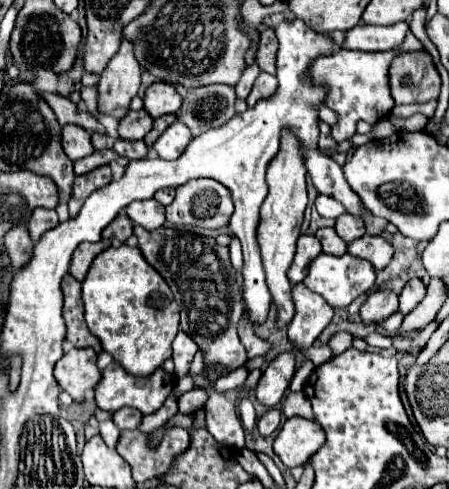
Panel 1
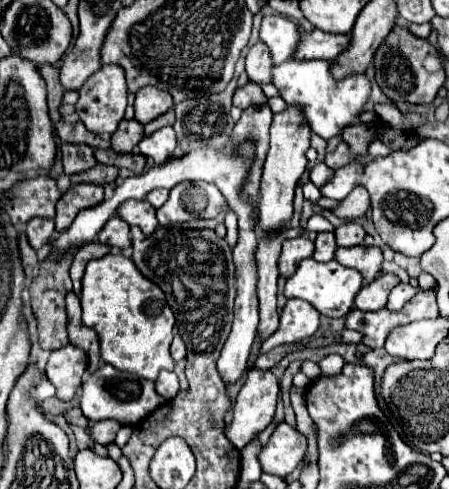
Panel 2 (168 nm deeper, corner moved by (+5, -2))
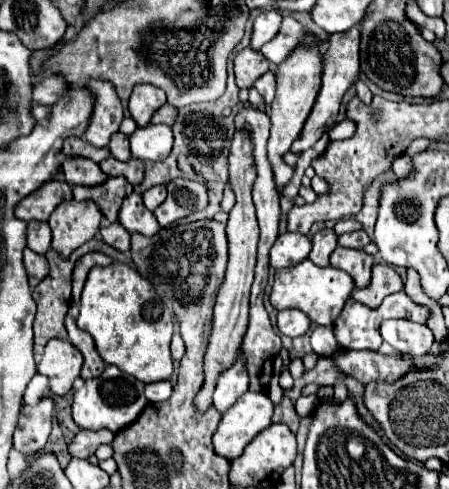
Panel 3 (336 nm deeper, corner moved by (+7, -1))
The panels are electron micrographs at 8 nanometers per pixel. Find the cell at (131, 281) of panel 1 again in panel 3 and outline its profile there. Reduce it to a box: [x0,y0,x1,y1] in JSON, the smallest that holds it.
[78,262,172,384]

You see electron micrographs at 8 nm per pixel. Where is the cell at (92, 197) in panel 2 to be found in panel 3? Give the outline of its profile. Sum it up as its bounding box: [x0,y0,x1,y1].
[48,200,102,258]

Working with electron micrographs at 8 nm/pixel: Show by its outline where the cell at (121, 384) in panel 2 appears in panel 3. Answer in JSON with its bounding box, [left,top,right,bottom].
[72,366,148,432]

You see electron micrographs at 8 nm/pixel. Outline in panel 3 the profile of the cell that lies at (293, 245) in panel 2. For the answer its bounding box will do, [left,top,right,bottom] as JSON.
[270,232,312,270]

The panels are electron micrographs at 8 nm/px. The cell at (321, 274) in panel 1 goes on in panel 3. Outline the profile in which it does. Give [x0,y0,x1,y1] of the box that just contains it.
[270,260,354,326]

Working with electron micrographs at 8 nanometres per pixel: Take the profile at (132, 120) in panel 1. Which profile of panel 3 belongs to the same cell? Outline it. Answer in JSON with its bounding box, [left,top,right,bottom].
[108,132,130,162]

